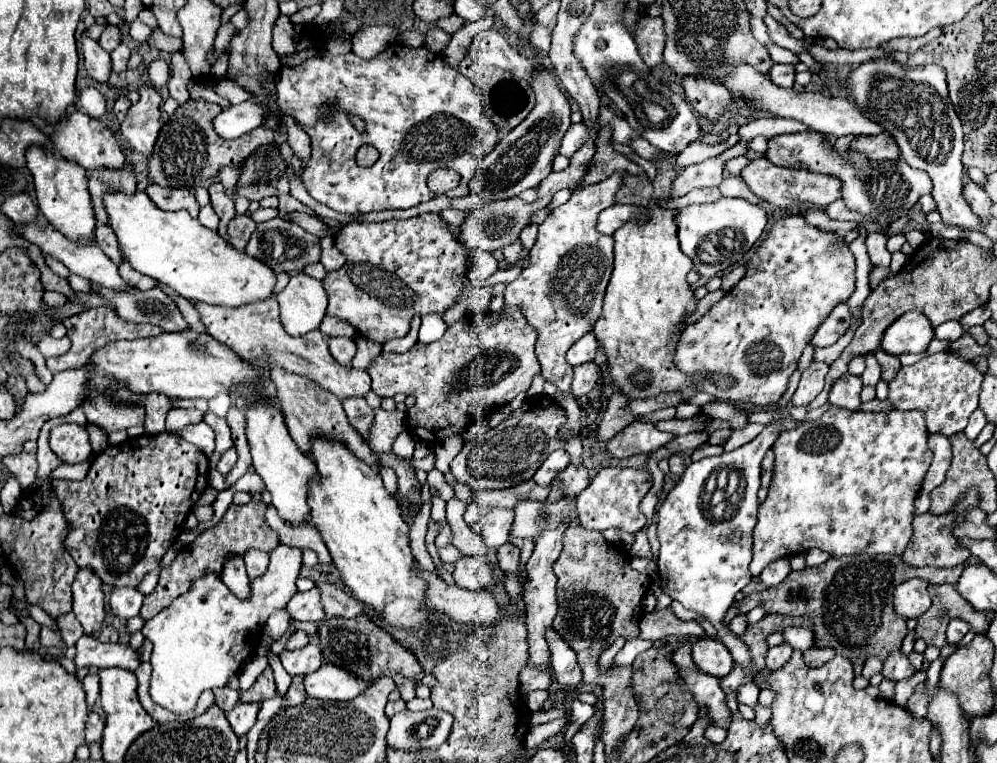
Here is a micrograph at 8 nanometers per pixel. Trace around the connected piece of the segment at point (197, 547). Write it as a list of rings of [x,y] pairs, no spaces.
[[[251,501],[247,505],[233,505],[231,503],[229,509],[225,511],[225,515],[221,517],[221,521],[215,527],[205,529],[201,533],[201,537],[197,537],[191,545],[183,547],[183,551],[177,555],[177,559],[169,567],[165,567],[161,571],[159,583],[157,583],[155,591],[149,593],[149,595],[145,595],[145,601],[143,601],[143,607],[141,607],[139,615],[145,621],[149,621],[161,609],[165,609],[167,605],[171,605],[173,599],[177,599],[179,595],[183,595],[185,591],[189,591],[191,583],[195,579],[199,579],[205,571],[221,573],[227,553],[239,553],[239,555],[243,555],[247,549],[271,551],[277,543],[279,543],[277,533],[265,525],[265,505],[263,503],[259,503],[259,501]]]

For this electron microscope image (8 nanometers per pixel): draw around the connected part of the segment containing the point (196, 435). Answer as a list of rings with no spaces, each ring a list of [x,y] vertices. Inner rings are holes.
[[[197,423],[197,425],[191,425],[187,427],[185,431],[179,433],[183,439],[187,439],[189,443],[197,445],[205,455],[211,455],[215,451],[215,433],[213,429],[207,425],[207,423]]]

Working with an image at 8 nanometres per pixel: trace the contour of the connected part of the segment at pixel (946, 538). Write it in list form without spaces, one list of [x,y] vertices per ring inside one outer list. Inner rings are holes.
[[[971,489],[953,507],[953,511],[949,511],[949,513],[945,513],[941,517],[935,517],[931,513],[917,515],[913,519],[913,537],[911,537],[905,553],[901,555],[901,559],[905,561],[905,565],[913,565],[913,567],[925,567],[925,565],[931,565],[931,567],[955,567],[955,565],[963,563],[969,557],[969,551],[967,549],[961,549],[957,545],[957,539],[951,535],[951,525],[953,525],[953,521],[955,521],[955,517],[959,513],[963,513],[969,507],[977,507],[977,501],[979,501],[979,495],[977,495],[975,489]]]

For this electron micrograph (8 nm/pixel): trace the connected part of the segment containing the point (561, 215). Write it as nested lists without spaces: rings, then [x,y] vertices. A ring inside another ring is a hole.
[[[615,171],[613,175],[609,175],[607,179],[603,179],[599,183],[587,185],[579,191],[573,191],[567,203],[553,209],[549,213],[549,217],[539,225],[537,241],[535,241],[533,249],[529,251],[531,265],[527,269],[523,269],[521,275],[513,283],[509,283],[505,289],[505,305],[519,307],[523,311],[523,317],[529,321],[529,325],[533,329],[537,329],[537,333],[539,333],[535,353],[541,363],[541,375],[547,381],[553,381],[559,387],[559,391],[563,391],[563,393],[569,393],[571,377],[573,377],[573,367],[565,361],[565,353],[579,337],[589,333],[593,323],[597,321],[597,317],[601,313],[601,305],[603,305],[605,287],[609,283],[611,269],[613,269],[613,237],[601,235],[597,231],[597,217],[603,209],[615,205],[615,195],[623,185],[625,175],[627,175],[627,171]]]

